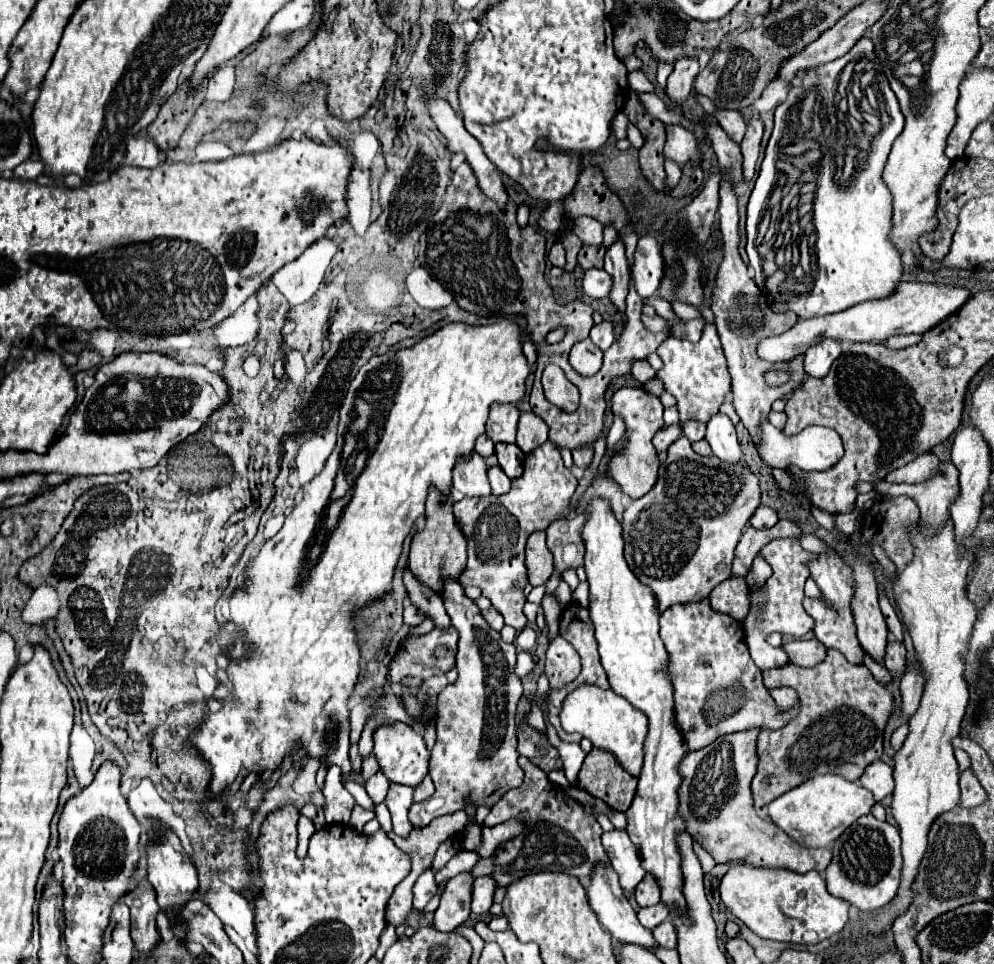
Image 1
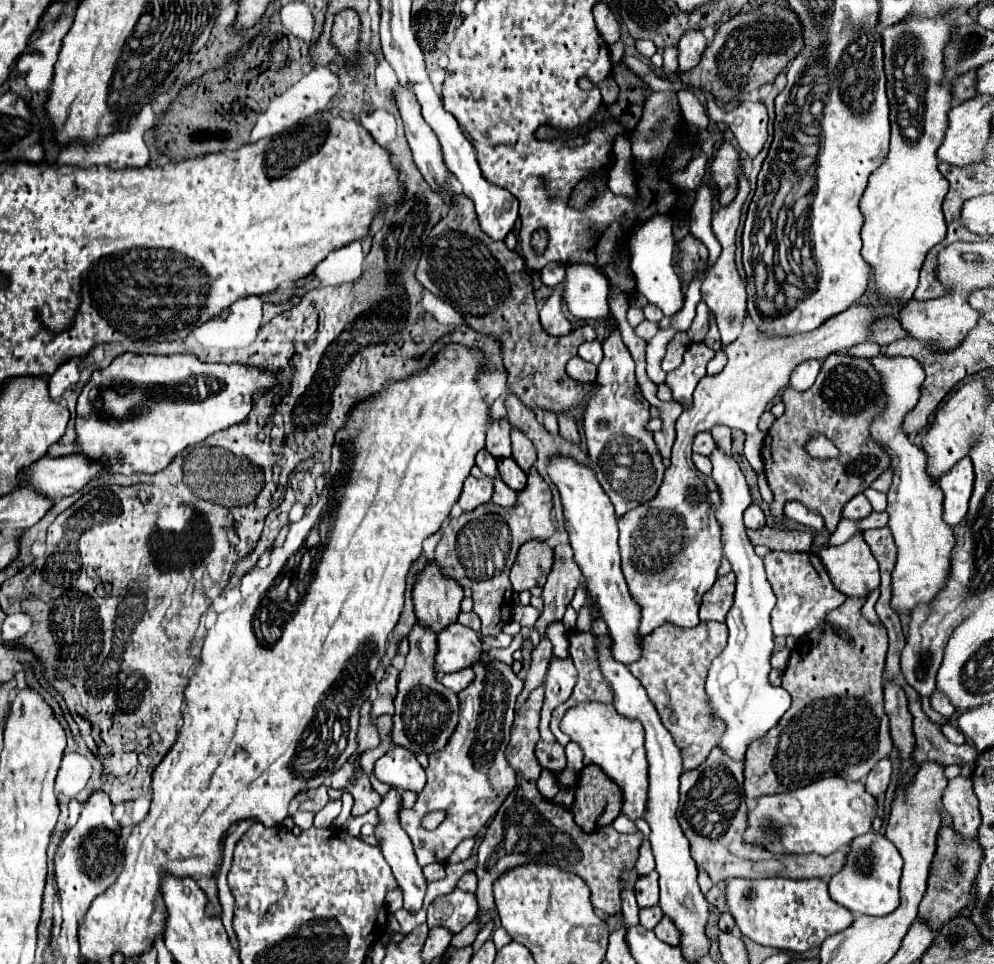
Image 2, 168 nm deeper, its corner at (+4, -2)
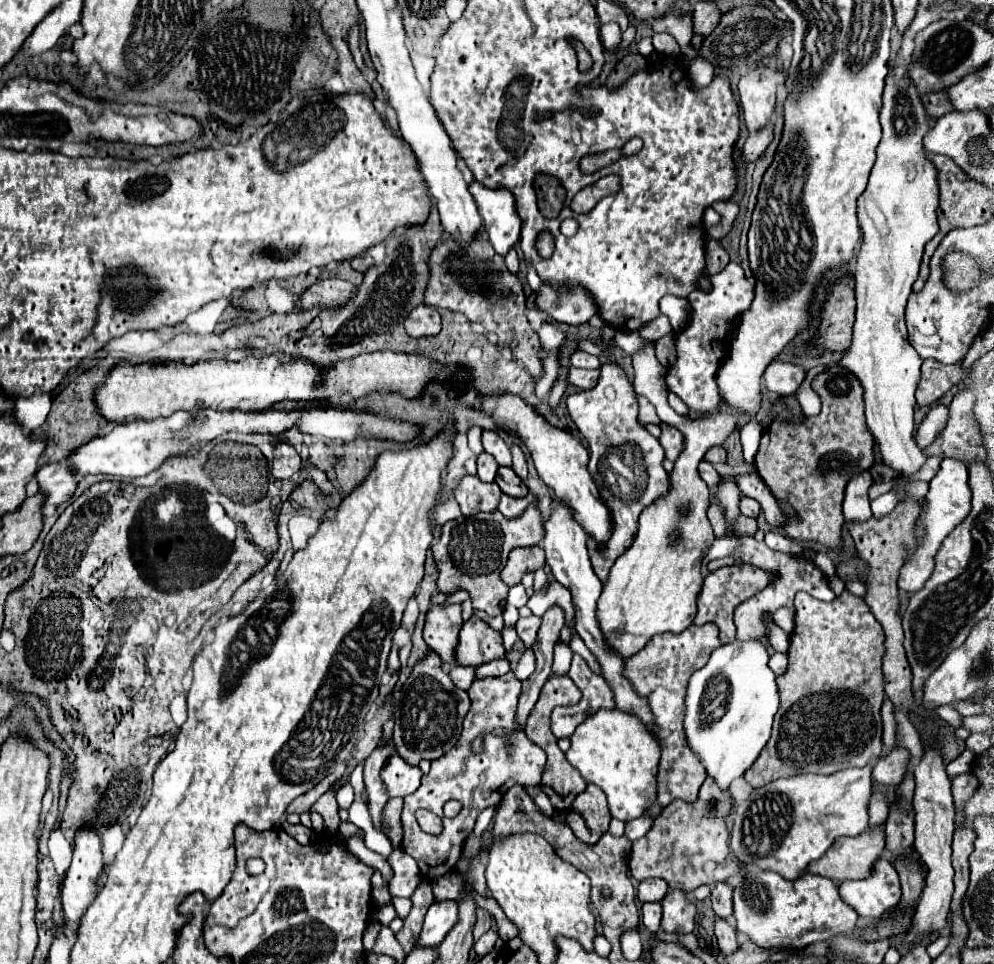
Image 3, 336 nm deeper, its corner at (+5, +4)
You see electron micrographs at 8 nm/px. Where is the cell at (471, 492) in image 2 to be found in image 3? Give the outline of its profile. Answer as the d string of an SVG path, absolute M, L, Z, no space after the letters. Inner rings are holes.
M464 475L460 485L454 491L456 501L462 507L462 513L476 515L480 511L494 511L498 509L498 497L502 495L496 481L484 483L476 475Z

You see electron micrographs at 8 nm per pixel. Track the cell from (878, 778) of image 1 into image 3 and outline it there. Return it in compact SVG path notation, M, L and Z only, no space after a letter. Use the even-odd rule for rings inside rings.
M902 747L890 749L886 757L876 759L872 767L872 781L880 785L898 785L904 773L908 771L908 759L910 759L910 753L906 749Z

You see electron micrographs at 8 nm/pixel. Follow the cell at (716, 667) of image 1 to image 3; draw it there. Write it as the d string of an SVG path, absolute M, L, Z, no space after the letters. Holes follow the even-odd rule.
M714 623L704 625L690 625L682 633L660 633L654 635L642 651L634 657L626 659L626 679L634 683L634 689L640 695L648 697L650 709L656 715L656 735L662 739L662 759L660 759L660 773L658 773L658 803L668 805L674 797L684 801L694 801L702 781L706 779L706 769L698 755L690 749L686 735L684 735L684 699L686 687L692 673L706 665L710 653L722 645L718 637L718 627Z

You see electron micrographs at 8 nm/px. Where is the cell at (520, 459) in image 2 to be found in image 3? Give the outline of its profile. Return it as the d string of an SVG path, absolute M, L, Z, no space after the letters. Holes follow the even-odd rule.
M512 445L512 459L514 459L514 461L512 461L512 467L514 467L516 475L518 475L522 481L526 481L528 469L526 469L526 457L524 457L520 445Z

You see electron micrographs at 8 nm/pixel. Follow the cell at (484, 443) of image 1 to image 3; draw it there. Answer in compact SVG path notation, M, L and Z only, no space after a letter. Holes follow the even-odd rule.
M480 453L476 457L476 463L478 463L478 477L482 481L494 481L494 475L498 469L498 463L494 461L494 457L490 457L488 453Z

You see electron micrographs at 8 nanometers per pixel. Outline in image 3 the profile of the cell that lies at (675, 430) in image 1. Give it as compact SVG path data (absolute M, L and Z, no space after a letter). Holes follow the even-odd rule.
M660 423L660 429L662 429L662 435L660 435L658 441L666 451L666 459L674 461L678 457L678 453L682 451L682 435L680 435L678 429L674 429L666 423Z

